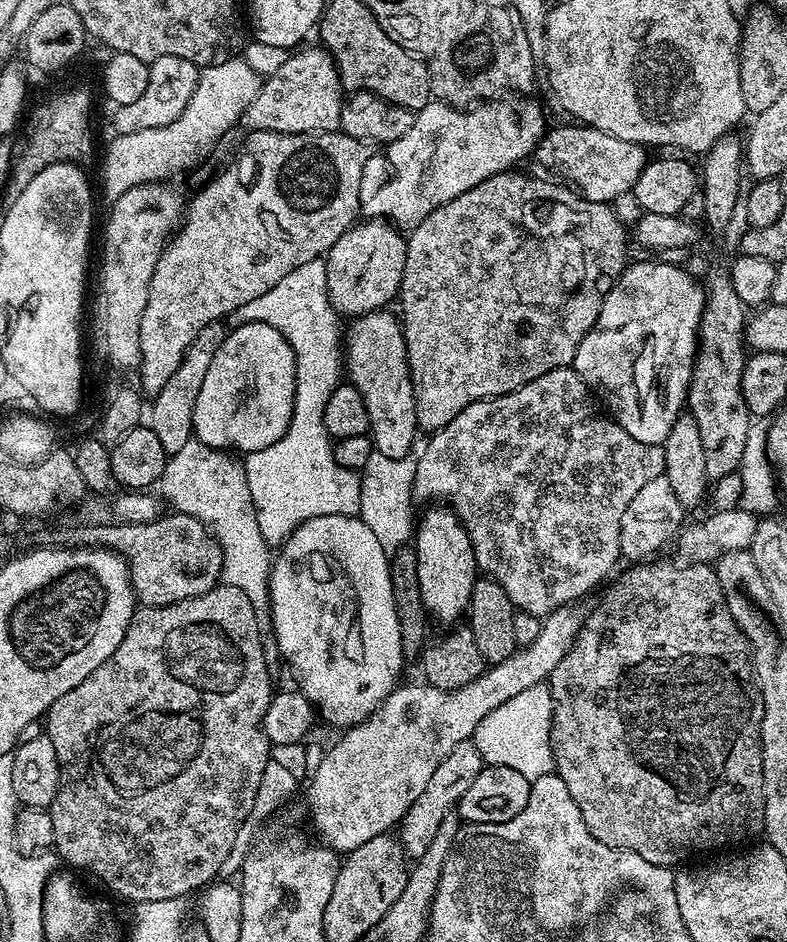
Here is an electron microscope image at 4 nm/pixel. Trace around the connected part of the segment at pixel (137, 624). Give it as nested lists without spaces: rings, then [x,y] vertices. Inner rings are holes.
[[[219,583],[206,594],[174,602],[157,608],[141,607],[132,615],[130,626],[118,642],[116,658],[106,658],[90,678],[82,678],[74,690],[66,690],[46,713],[46,734],[54,742],[54,754],[58,754],[60,785],[51,806],[54,822],[54,852],[69,869],[81,868],[97,876],[110,891],[124,900],[162,902],[162,898],[188,898],[191,892],[199,893],[208,888],[221,874],[240,827],[249,823],[249,816],[258,795],[262,774],[270,759],[268,735],[264,733],[264,715],[274,695],[272,680],[268,677],[270,666],[263,660],[262,631],[258,628],[255,608],[250,599],[237,586]]]

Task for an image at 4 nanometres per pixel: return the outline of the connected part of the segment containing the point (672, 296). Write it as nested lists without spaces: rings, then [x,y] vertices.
[[[664,258],[656,259],[660,260],[640,260],[637,264],[632,262],[625,267],[623,274],[616,279],[616,285],[606,294],[606,298],[602,302],[602,310],[598,314],[594,326],[586,334],[586,338],[582,338],[582,342],[578,346],[578,354],[574,354],[570,366],[587,382],[593,393],[603,401],[612,419],[622,426],[622,430],[626,430],[626,434],[630,434],[630,438],[638,438],[638,442],[646,442],[647,444],[663,445],[664,439],[670,434],[674,422],[685,411],[688,402],[688,387],[690,386],[692,368],[695,366],[697,355],[698,333],[704,308],[705,289],[699,283],[696,285],[695,278],[686,269],[680,268],[684,266],[676,262],[667,264],[664,261],[667,259]]]

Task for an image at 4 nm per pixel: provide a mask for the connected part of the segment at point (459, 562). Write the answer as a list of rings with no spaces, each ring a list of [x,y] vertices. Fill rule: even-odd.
[[[434,506],[424,517],[419,517],[414,528],[414,547],[418,558],[418,582],[422,586],[422,602],[428,611],[429,617],[440,624],[455,625],[456,619],[463,617],[468,611],[468,599],[474,590],[478,579],[478,569],[474,558],[474,546],[468,537],[468,531],[464,529],[456,513],[446,506]]]

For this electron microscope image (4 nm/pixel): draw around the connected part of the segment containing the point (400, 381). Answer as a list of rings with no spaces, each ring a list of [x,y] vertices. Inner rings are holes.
[[[377,310],[355,317],[351,321],[352,333],[346,336],[346,376],[362,393],[366,410],[372,413],[370,429],[387,420],[396,420],[400,412],[416,412],[416,395],[412,389],[404,330],[401,321],[390,313],[388,310]],[[376,372],[380,372],[380,388],[384,391],[381,400],[376,400]]]

